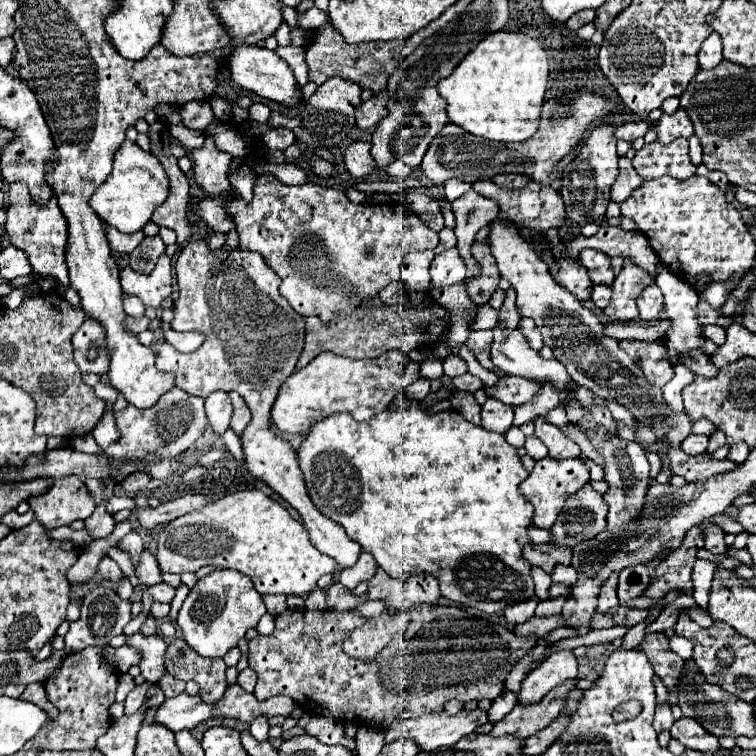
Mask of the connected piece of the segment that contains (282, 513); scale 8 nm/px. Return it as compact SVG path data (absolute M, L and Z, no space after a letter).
M261 490L225 494L207 508L169 522L157 540L157 562L163 572L173 574L193 572L205 564L233 568L251 576L259 594L285 596L307 596L317 580L337 566L311 544L305 526Z

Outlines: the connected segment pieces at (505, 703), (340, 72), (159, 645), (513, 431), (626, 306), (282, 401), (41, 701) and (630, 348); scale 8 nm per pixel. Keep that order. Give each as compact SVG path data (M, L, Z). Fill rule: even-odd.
M505 690L497 700L493 700L493 704L491 704L491 708L489 708L487 714L491 714L489 718L491 718L493 722L497 722L497 720L501 720L515 704L517 704L517 696L515 696L513 692Z
M325 24L315 30L311 46L305 48L305 62L309 68L309 82L315 82L321 86L325 80L339 76L343 80L351 80L359 84L361 88L371 90L373 94L387 90L387 80L403 60L401 48L407 40L391 40L391 42L367 42L367 44L355 44L349 46L339 32L335 32L333 24Z
M141 632L131 634L125 638L125 644L135 648L141 654L141 674L147 682L157 686L157 680L165 674L165 650L167 650L167 642L161 636L143 636Z
M511 426L511 428L507 430L505 438L507 438L507 442L509 442L513 448L521 448L521 446L525 444L525 436L523 436L523 432L521 432L519 426Z
M623 258L623 268L613 284L613 300L605 308L605 314L611 320L619 320L619 322L639 318L635 300L639 298L643 288L649 288L653 284L655 284L655 276L647 276L647 272L635 266L633 260Z
M399 350L385 352L373 360L353 360L335 356L333 352L321 352L305 368L283 382L271 410L271 420L281 432L289 434L305 434L315 418L329 416L333 412L351 412L359 422L369 420L415 382L413 378L405 378L405 358L407 356Z
M35 682L35 684L27 686L27 688L25 688L25 692L23 692L23 696L21 696L21 700L29 700L29 702L33 702L33 704L41 706L41 708L51 716L51 720L55 720L55 716L59 714L57 706L47 698L47 692L45 692L43 684L39 684L39 682Z
M621 340L619 346L625 348L625 352L631 356L631 360L635 360L635 364L639 364L639 368L643 370L645 378L657 386L663 388L671 376L673 376L673 366L667 360L665 354L665 346L661 340L657 342L635 342L635 340Z

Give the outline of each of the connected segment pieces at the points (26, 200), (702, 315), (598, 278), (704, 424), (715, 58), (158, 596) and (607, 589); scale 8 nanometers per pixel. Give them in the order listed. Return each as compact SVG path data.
M11 184L9 186L9 202L7 202L7 222L5 230L9 234L9 240L13 246L21 248L27 252L27 258L33 266L33 272L39 276L51 276L59 282L59 286L67 288L69 278L67 278L67 260L65 260L65 250L67 250L67 220L61 214L55 196L51 196L45 204L33 202L29 190L25 184Z
M699 302L697 304L697 320L699 320L701 326L705 326L705 324L719 324L723 328L727 328L729 324L735 322L733 316L731 318L723 318L721 312L719 310L713 310L707 302Z
M585 248L581 264L589 270L589 276L593 284L611 284L613 282L613 272L609 270L609 256L603 256L603 252L595 252L593 248Z
M704 418L694 421L692 425L692 433L702 433L707 437L711 436L716 430L715 425Z
M717 32L707 36L707 40L701 44L701 50L699 50L699 66L701 68L715 68L723 60L721 48L723 48L721 36Z
M159 582L155 586L149 586L147 592L153 598L153 602L171 602L173 596L175 596L175 588L173 586L167 586L165 582Z
M613 572L601 586L599 592L599 604L597 604L597 612L609 612L619 600L617 600L617 578L619 572Z

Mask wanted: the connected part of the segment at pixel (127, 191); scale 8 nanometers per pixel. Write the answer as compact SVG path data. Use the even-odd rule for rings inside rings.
M125 140L121 148L115 152L113 172L107 176L107 182L103 182L95 190L89 204L103 222L115 226L119 232L131 234L151 218L153 210L167 200L167 194L169 194L169 180L159 160L151 152L141 150L135 142Z

